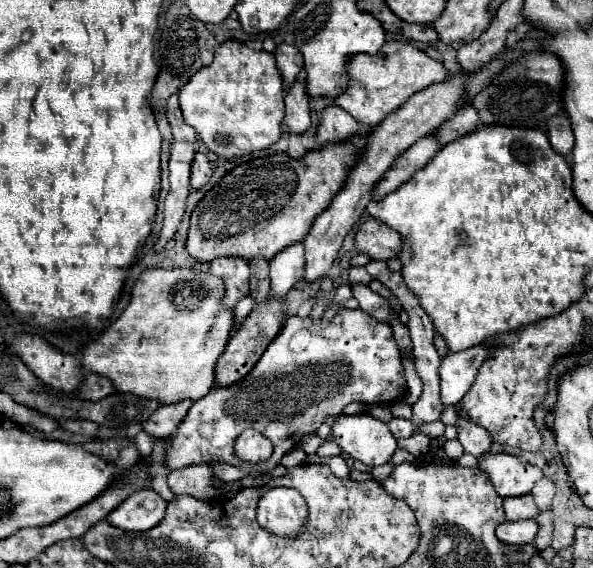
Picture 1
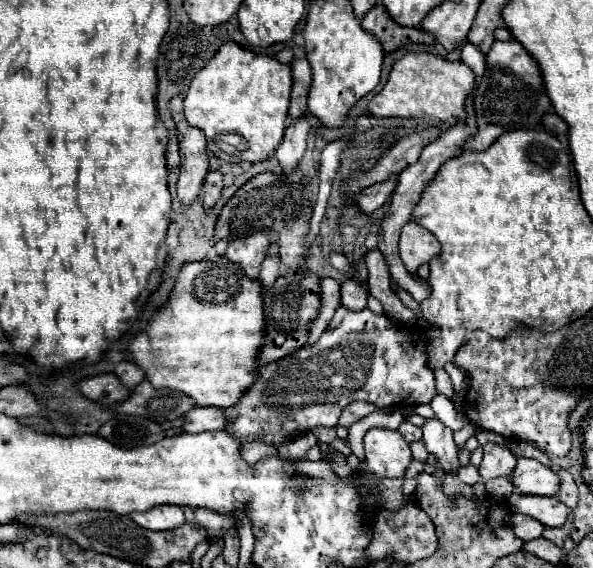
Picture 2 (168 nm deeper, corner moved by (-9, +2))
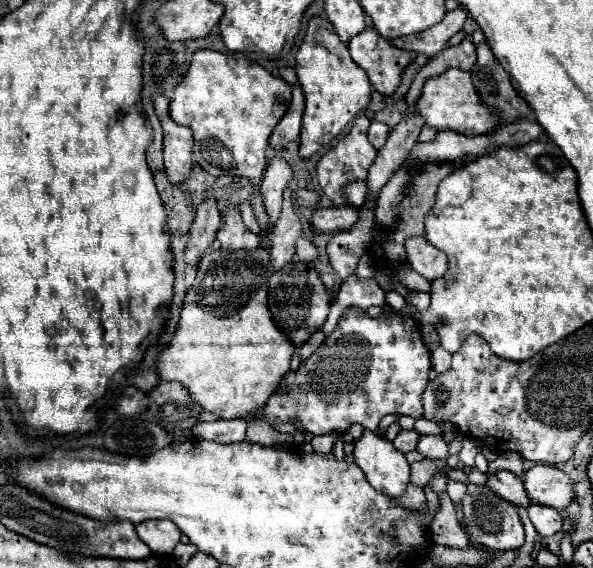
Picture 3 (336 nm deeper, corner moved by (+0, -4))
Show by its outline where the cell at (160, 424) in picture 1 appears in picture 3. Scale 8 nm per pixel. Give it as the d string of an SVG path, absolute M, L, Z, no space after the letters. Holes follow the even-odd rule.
M217 420L217 422L201 422L193 428L197 438L215 440L215 442L243 442L245 440L247 422L245 420Z

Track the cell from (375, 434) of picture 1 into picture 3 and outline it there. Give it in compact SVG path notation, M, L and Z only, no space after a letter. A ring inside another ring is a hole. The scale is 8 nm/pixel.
M363 432L355 442L355 460L369 484L391 498L397 498L405 492L409 484L409 462L403 452L397 452L393 444L373 432Z

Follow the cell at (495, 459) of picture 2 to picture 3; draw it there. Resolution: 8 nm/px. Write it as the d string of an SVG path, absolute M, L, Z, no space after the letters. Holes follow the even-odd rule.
M499 470L499 472L491 474L487 488L493 490L495 494L499 494L501 498L509 500L515 506L523 506L523 508L531 506L531 500L529 500L529 494L525 492L523 480L507 470Z

